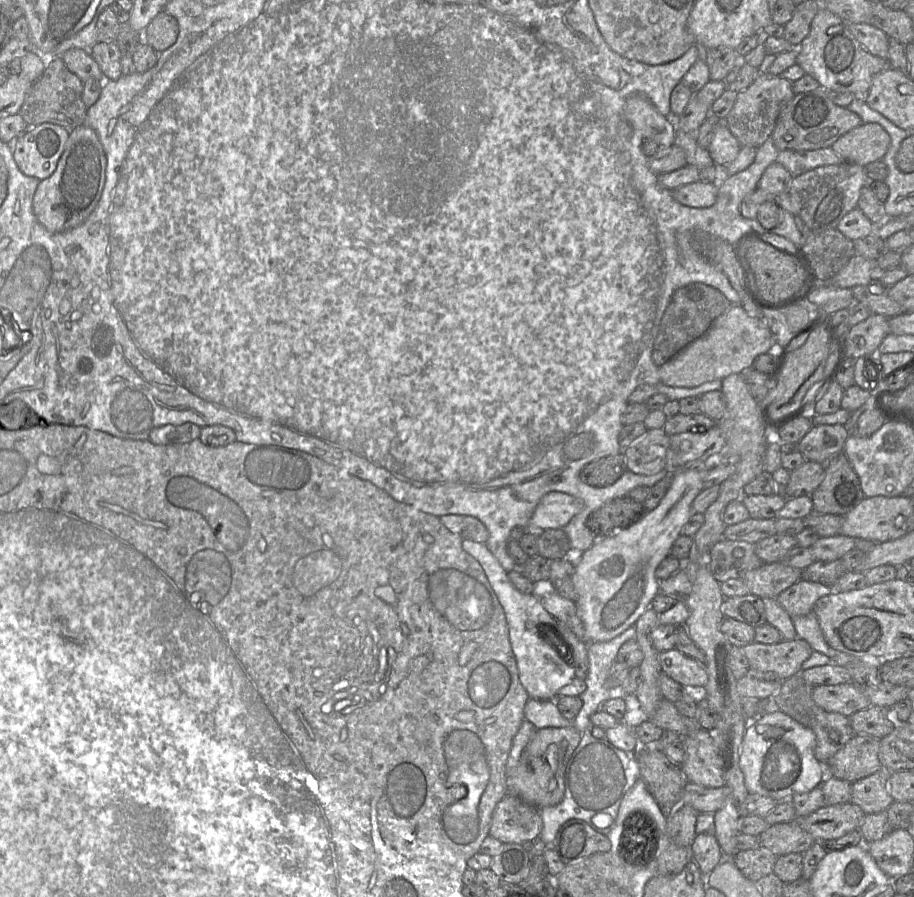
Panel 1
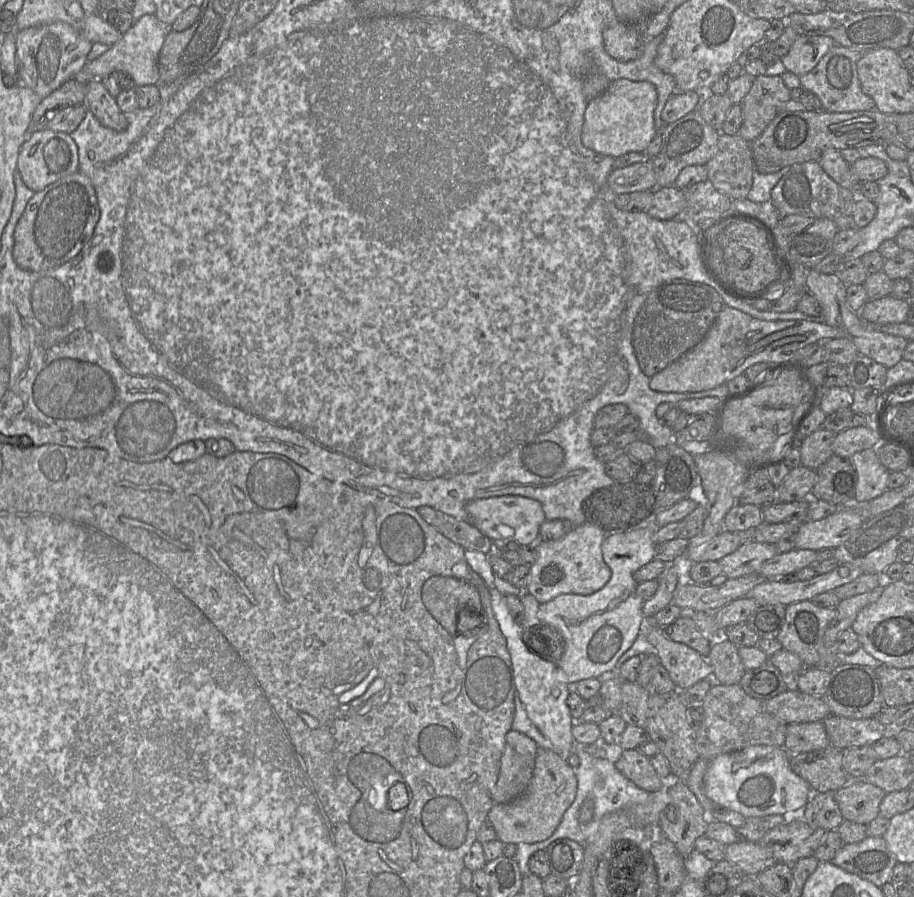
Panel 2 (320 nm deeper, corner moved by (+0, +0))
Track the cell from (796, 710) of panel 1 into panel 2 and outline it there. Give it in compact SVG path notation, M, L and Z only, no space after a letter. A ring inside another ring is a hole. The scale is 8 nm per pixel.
M823 721L787 724L783 747L789 754L822 750L828 746L830 741Z

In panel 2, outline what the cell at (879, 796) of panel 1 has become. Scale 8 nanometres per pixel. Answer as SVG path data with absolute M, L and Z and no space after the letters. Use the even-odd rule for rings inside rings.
M851 780L834 792L835 800L845 820L868 825L879 814L886 791L863 780Z

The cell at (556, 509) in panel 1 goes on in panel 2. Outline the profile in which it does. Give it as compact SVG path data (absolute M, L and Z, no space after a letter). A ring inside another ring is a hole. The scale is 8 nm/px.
M521 495L493 496L475 499L467 503L466 510L471 522L491 540L514 540L526 545L539 537L541 524L546 520L542 504Z

